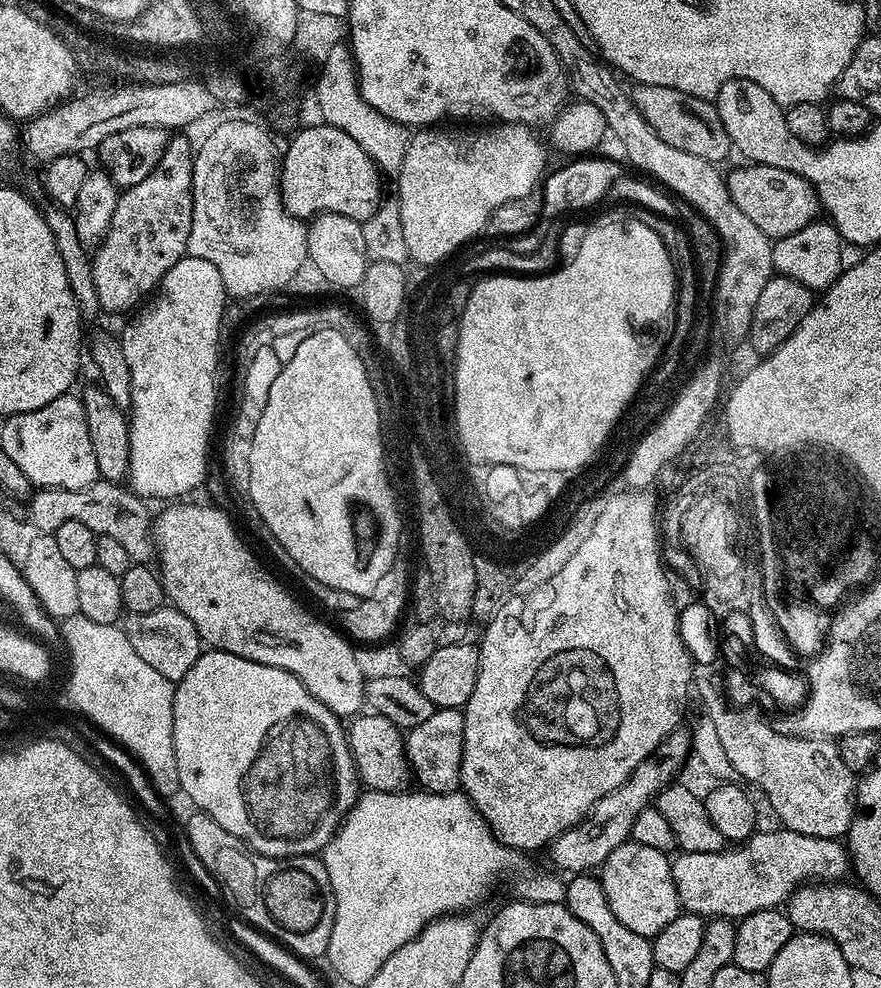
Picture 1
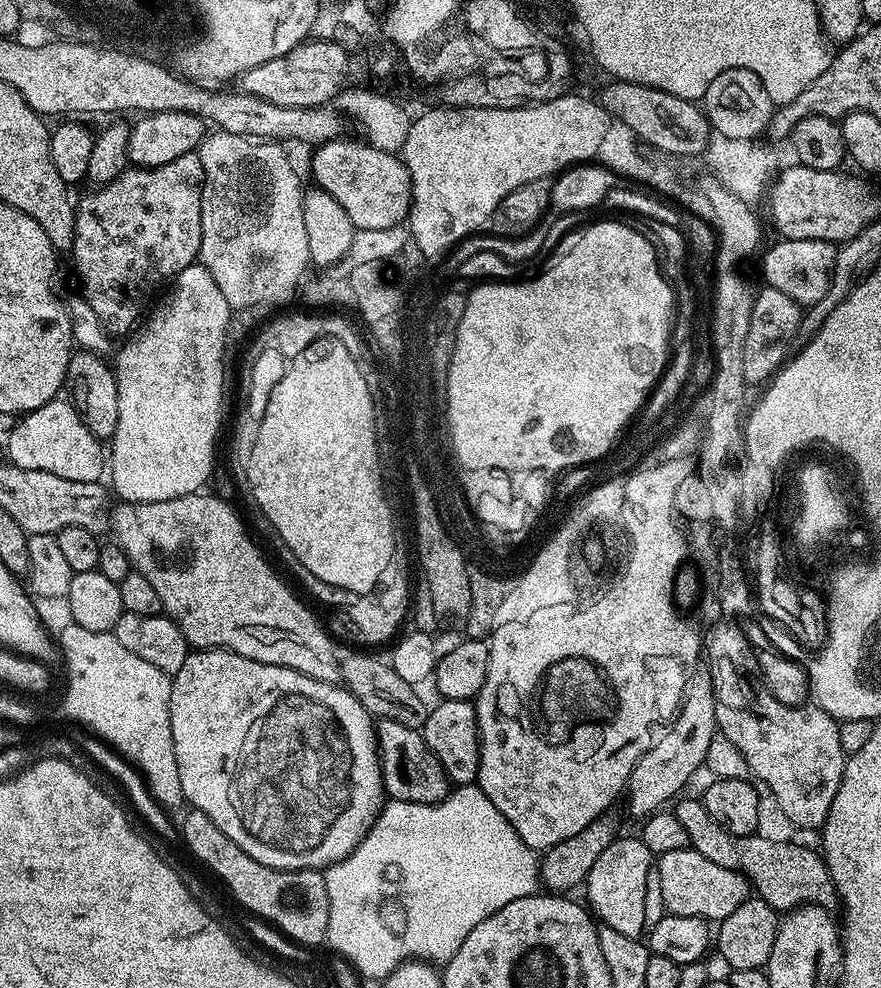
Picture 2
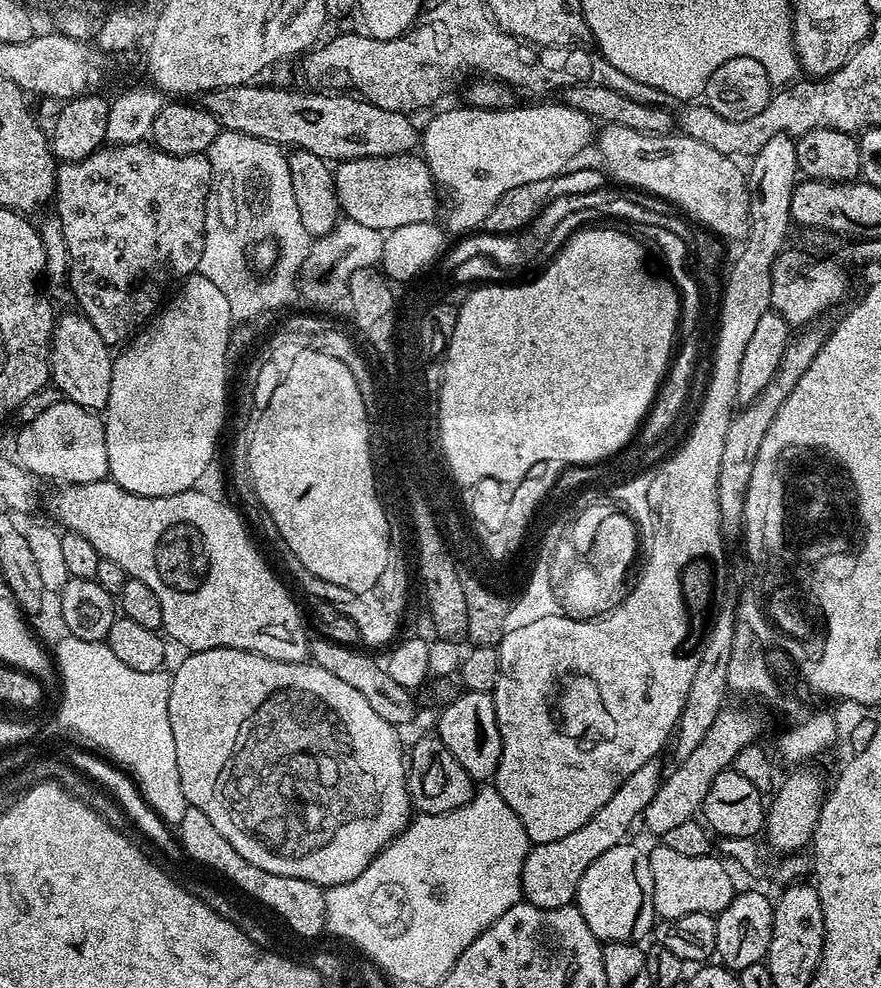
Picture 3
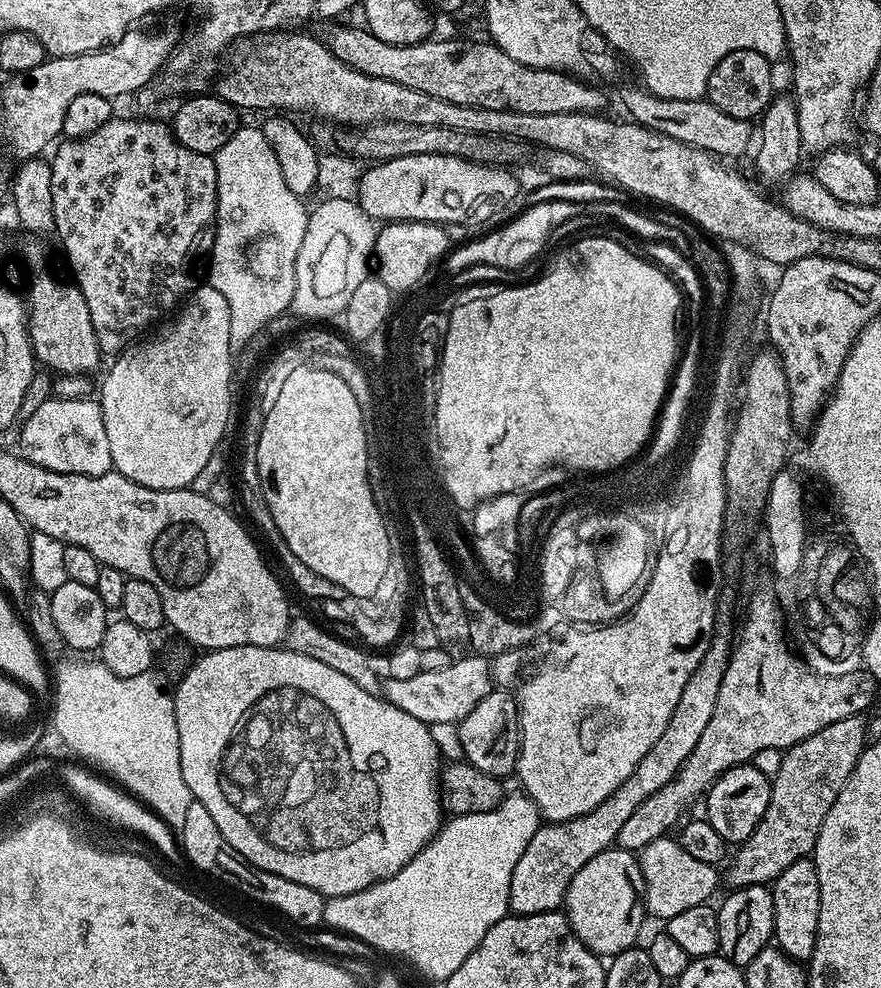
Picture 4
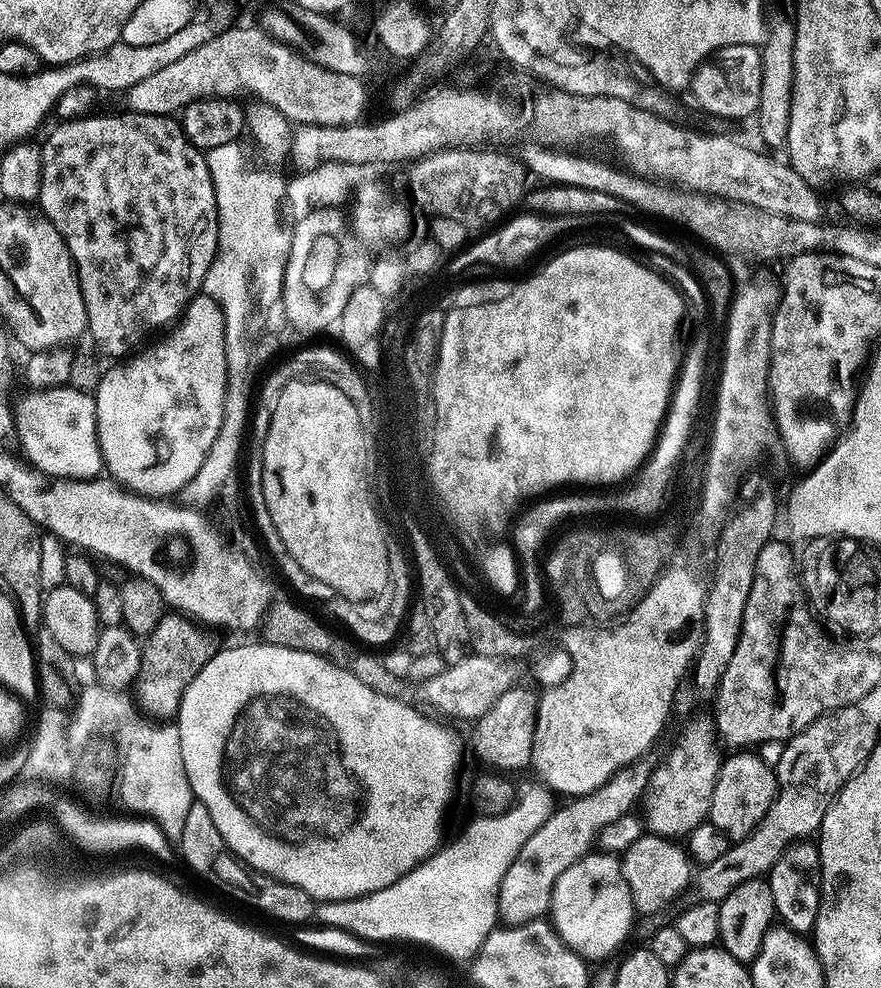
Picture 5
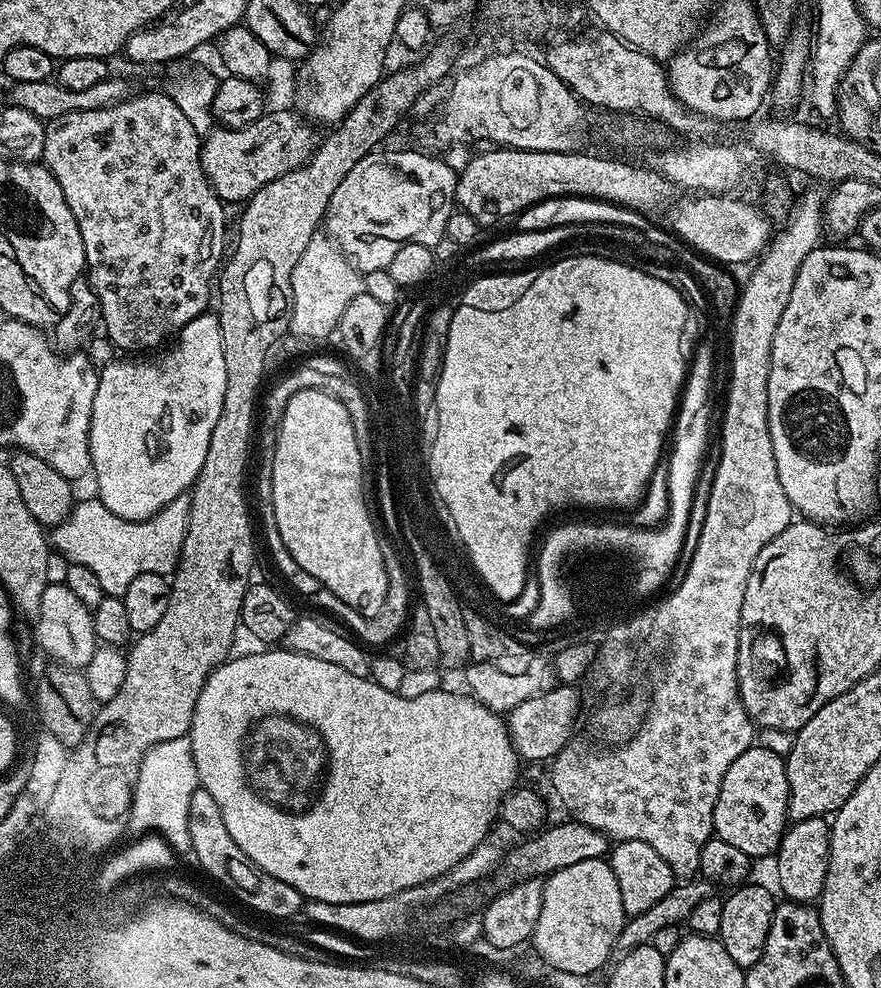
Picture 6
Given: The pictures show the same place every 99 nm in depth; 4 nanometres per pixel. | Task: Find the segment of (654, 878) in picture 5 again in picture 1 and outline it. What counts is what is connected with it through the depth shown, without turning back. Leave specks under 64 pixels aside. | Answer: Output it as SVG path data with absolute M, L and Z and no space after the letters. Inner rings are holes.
M783 826L777 832L757 830L739 846L714 854L680 852L672 860L672 877L680 907L705 918L739 922L758 910L779 909L801 885L840 882L850 872L848 849L839 839L814 838Z

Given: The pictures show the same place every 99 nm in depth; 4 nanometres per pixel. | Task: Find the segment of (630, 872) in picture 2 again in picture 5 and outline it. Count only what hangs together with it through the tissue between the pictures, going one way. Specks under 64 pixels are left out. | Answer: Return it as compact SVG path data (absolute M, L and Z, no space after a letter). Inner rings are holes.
M589 854L583 856L581 860L576 862L574 866L570 868L570 870L566 870L566 874L562 874L559 879L556 880L556 886L552 891L552 907L550 909L550 923L553 928L555 928L556 932L560 936L560 940L564 943L569 950L576 953L577 956L580 957L581 960L585 962L593 962L592 960L596 960L595 962L603 962L613 954L612 952L616 952L620 947L624 944L624 939L627 938L628 935L632 932L632 923L638 920L638 913L636 911L636 907L634 906L634 902L630 898L630 886L626 886L626 878L622 874L622 870L620 869L620 861L617 859L615 855L612 854Z

